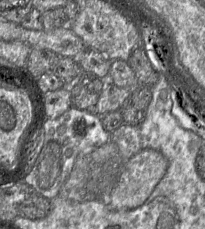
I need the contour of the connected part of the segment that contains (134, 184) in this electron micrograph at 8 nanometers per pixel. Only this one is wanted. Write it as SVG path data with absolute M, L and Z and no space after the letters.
M144 148L125 161L117 184L107 199L107 205L113 210L131 210L143 205L154 188L164 177L168 168L167 158L159 151Z

